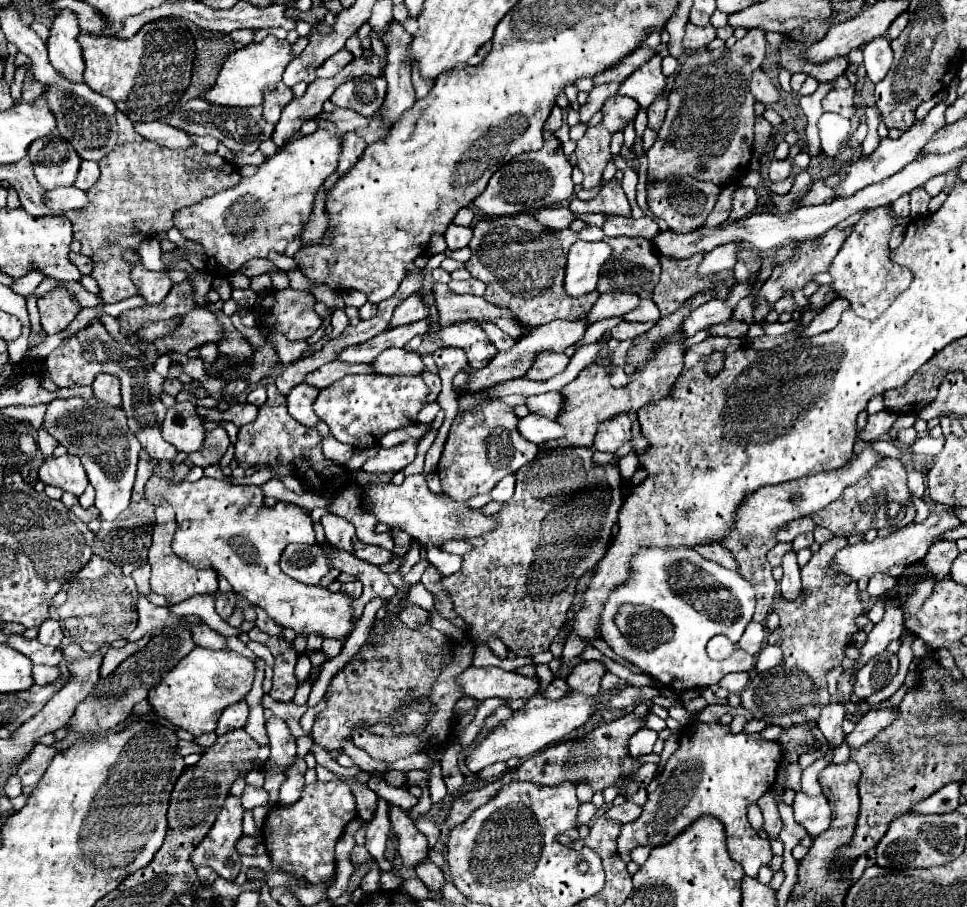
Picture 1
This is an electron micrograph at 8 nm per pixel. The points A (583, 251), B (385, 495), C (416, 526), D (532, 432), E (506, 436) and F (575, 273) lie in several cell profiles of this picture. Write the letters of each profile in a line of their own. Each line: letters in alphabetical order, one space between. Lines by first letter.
A F
B C
D
E

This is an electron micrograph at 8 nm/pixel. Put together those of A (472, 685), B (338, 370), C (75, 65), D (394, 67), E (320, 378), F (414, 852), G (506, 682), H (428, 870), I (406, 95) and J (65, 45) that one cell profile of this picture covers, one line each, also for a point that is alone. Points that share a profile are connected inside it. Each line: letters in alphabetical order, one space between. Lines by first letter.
A G
B E
C J
D I
F
H

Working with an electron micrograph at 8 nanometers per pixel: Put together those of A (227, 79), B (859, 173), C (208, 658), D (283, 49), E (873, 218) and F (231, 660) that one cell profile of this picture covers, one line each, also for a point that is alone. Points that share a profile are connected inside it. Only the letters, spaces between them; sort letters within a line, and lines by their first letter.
A D
B
C F
E

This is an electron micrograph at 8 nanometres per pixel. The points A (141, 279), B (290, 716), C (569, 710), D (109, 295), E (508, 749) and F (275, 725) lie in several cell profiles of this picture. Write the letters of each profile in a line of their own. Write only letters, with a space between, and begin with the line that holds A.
A
B
C E
D
F

